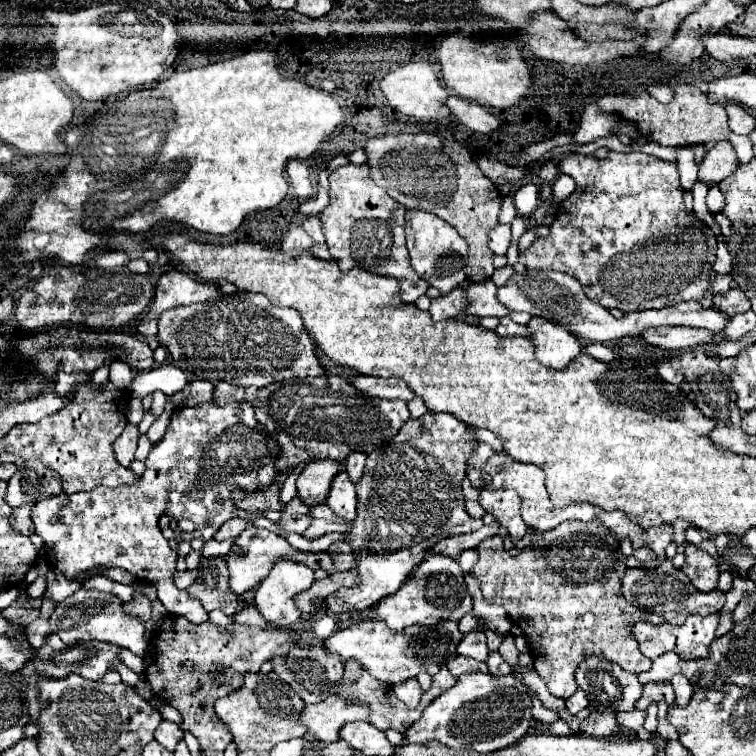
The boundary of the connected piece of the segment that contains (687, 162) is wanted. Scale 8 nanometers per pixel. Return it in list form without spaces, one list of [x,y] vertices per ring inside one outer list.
[[[676,148],[676,152],[678,152],[680,184],[686,192],[692,192],[692,186],[698,180],[698,164],[696,164],[694,154],[692,154],[690,148]]]

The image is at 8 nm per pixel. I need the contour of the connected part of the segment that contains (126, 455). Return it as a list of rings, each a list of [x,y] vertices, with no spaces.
[[[126,424],[124,432],[122,432],[122,434],[118,436],[118,440],[114,442],[116,460],[118,460],[122,466],[130,466],[130,462],[134,460],[136,442],[138,442],[138,426]]]

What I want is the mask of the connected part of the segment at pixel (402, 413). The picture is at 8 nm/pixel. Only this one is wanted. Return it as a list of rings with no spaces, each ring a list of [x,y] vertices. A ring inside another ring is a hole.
[[[322,374],[316,378],[294,378],[286,382],[272,382],[264,388],[242,388],[234,384],[220,382],[214,388],[214,400],[218,404],[228,402],[252,402],[256,406],[258,422],[274,424],[274,438],[282,448],[282,458],[278,460],[278,472],[298,466],[302,462],[310,462],[314,458],[324,458],[324,442],[328,450],[328,458],[340,458],[340,446],[348,450],[372,452],[380,448],[400,426],[410,418],[410,412],[402,400],[378,400],[358,394],[352,384],[342,382],[340,376]],[[308,450],[312,454],[308,454]]]

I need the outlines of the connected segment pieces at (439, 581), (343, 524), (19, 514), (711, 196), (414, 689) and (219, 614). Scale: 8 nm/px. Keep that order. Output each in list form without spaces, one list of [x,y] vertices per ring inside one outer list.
[[[430,554],[424,558],[412,578],[408,578],[396,594],[390,594],[376,602],[370,612],[388,624],[392,632],[402,632],[406,626],[412,624],[424,624],[424,626],[434,626],[442,620],[454,620],[458,622],[464,614],[468,614],[472,608],[472,598],[466,590],[464,584],[464,574],[454,558],[442,556],[442,554]]]
[[[316,504],[310,508],[310,526],[304,532],[304,538],[314,540],[330,532],[346,532],[346,530],[350,530],[350,524],[346,520],[334,516],[334,512],[326,508],[326,504]]]
[[[22,504],[22,506],[14,508],[14,512],[10,516],[10,524],[14,524],[20,532],[32,534],[34,526],[32,526],[32,520],[30,520],[30,510],[32,510],[32,504]]]
[[[712,186],[712,188],[708,190],[706,204],[708,204],[708,210],[710,210],[710,212],[720,212],[720,210],[724,208],[724,196],[722,196],[722,192],[718,190],[718,186]]]
[[[406,680],[406,682],[398,684],[398,686],[394,686],[394,694],[396,694],[398,700],[402,700],[408,708],[416,708],[418,702],[420,702],[422,690],[420,690],[418,680]]]
[[[215,609],[211,611],[209,613],[208,620],[222,629],[227,628],[230,624],[234,622],[232,616],[227,616],[220,609]]]

